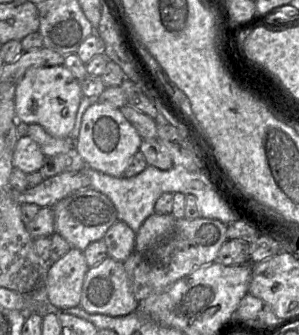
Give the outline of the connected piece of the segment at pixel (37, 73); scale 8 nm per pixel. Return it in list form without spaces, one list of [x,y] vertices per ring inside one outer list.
[[[64,65],[30,68],[16,86],[16,120],[26,124],[38,124],[57,138],[68,137],[74,128],[82,96],[79,81]]]

